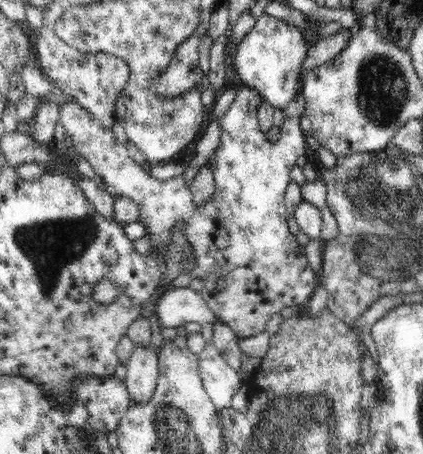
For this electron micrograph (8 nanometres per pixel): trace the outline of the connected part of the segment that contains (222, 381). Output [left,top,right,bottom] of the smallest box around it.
[198,324,245,411]

